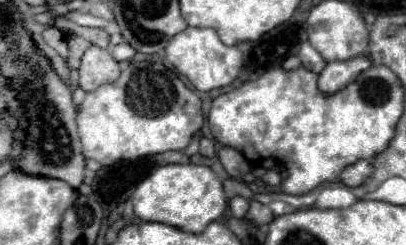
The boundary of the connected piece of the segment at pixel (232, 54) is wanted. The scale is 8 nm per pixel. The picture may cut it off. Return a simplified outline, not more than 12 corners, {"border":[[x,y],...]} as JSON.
{"border":[[185,28],[167,60],[199,92],[229,86],[243,68],[237,46],[213,28]]}

